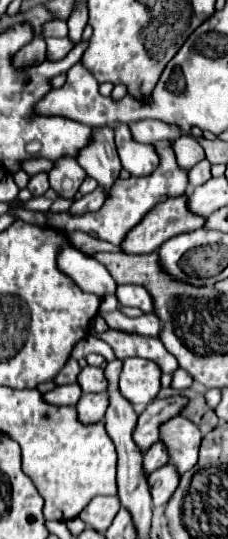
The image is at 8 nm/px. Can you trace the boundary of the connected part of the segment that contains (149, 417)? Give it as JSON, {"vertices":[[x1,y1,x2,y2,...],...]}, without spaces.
{"vertices":[[173,395,167,399,155,399,147,405,147,409,139,415,133,439,141,447,141,451,147,451,157,439,159,439,159,427,163,421,169,421,177,417,185,407,189,399,183,395]]}

